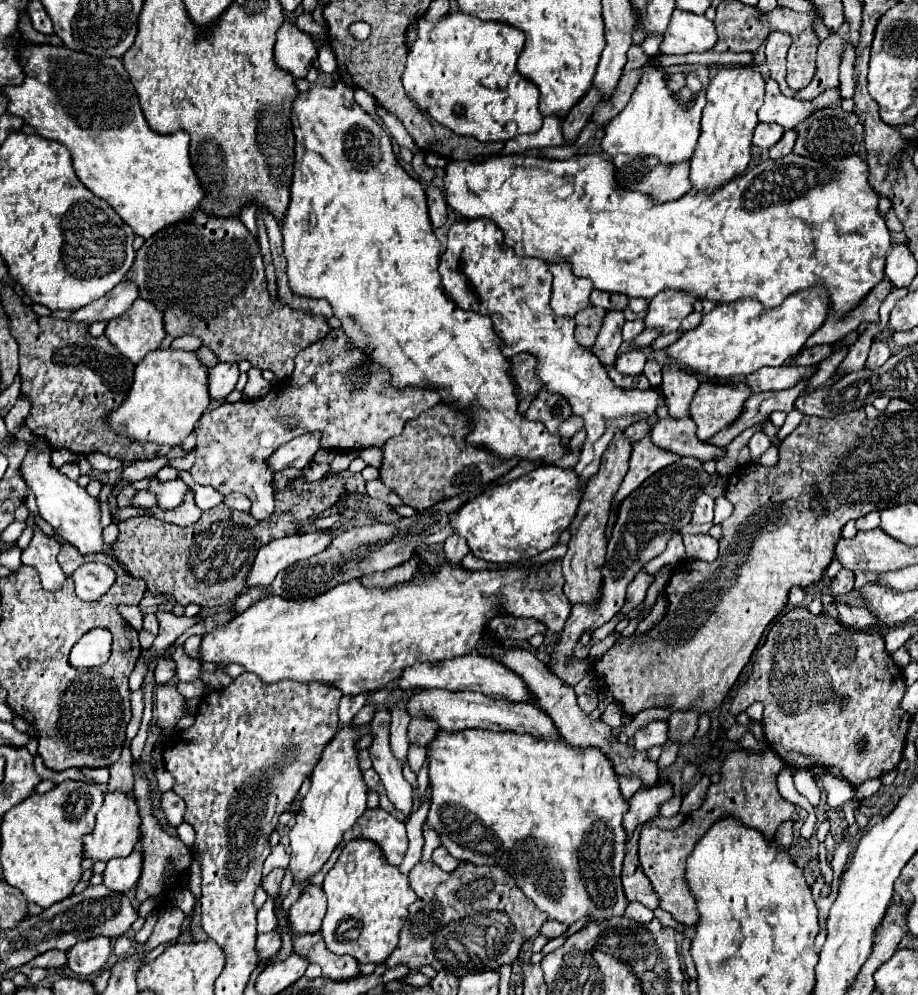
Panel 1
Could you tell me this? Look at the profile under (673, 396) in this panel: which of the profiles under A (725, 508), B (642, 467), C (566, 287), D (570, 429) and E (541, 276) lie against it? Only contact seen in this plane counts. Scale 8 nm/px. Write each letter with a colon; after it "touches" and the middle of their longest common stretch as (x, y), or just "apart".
A: apart
B: apart
C: apart
D: apart
E: touches (663, 394)

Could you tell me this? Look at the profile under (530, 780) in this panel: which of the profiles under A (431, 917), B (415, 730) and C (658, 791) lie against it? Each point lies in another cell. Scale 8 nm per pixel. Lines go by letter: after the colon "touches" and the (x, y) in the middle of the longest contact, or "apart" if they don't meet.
A: touches (514, 882)
B: touches (433, 738)
C: touches (622, 820)

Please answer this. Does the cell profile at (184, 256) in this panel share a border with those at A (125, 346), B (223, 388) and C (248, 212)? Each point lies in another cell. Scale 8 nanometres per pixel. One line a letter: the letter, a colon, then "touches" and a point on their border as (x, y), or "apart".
A: touches (158, 310)
B: touches (228, 362)
C: touches (246, 227)

